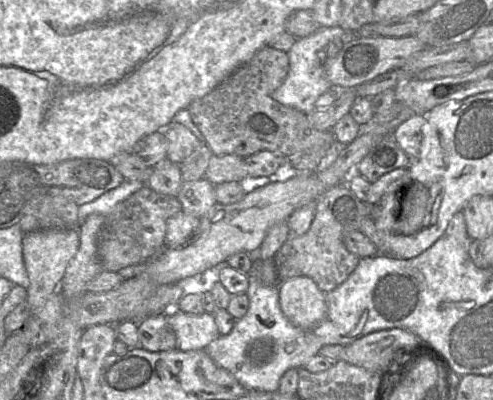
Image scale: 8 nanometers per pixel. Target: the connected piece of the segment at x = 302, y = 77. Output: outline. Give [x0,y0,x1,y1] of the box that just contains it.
[272,27,345,114]

